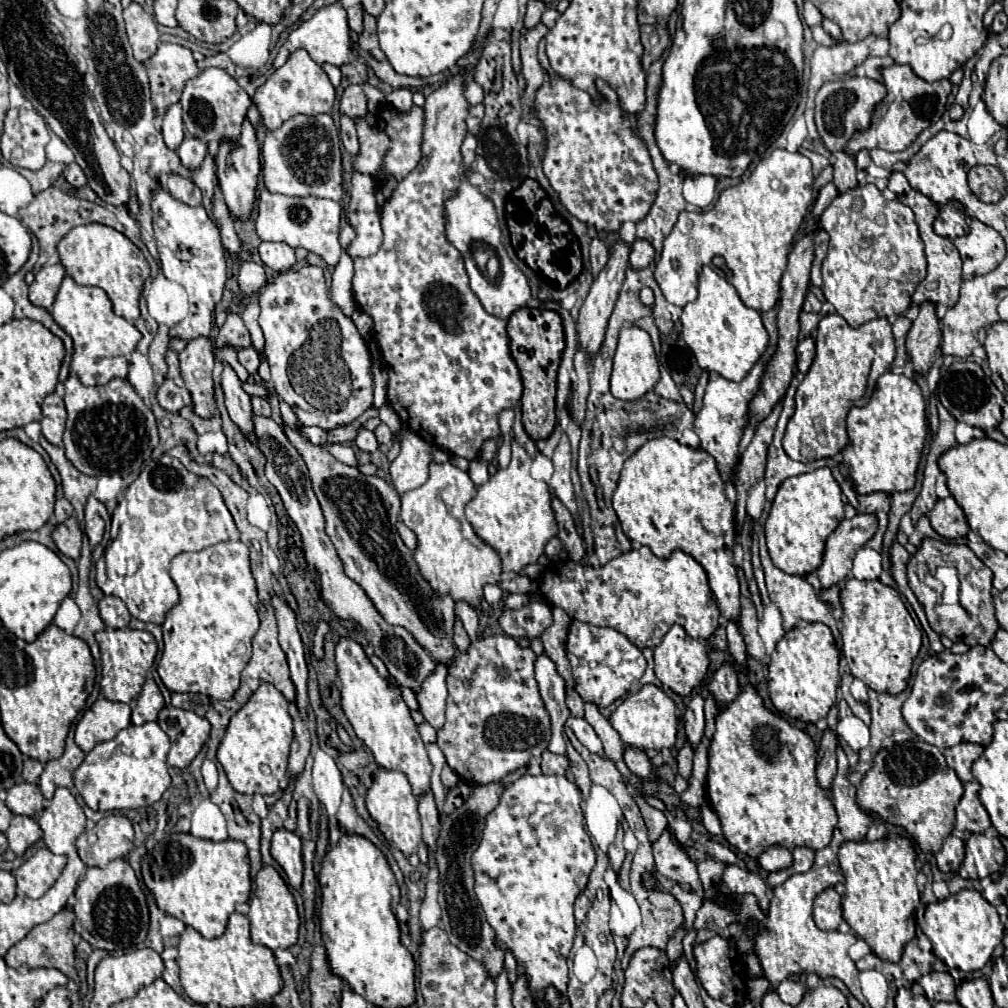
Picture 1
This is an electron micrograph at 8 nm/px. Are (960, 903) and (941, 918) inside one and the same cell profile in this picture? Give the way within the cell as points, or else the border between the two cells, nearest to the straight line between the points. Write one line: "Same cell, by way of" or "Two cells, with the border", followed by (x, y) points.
Same cell, by way of (951, 910)

